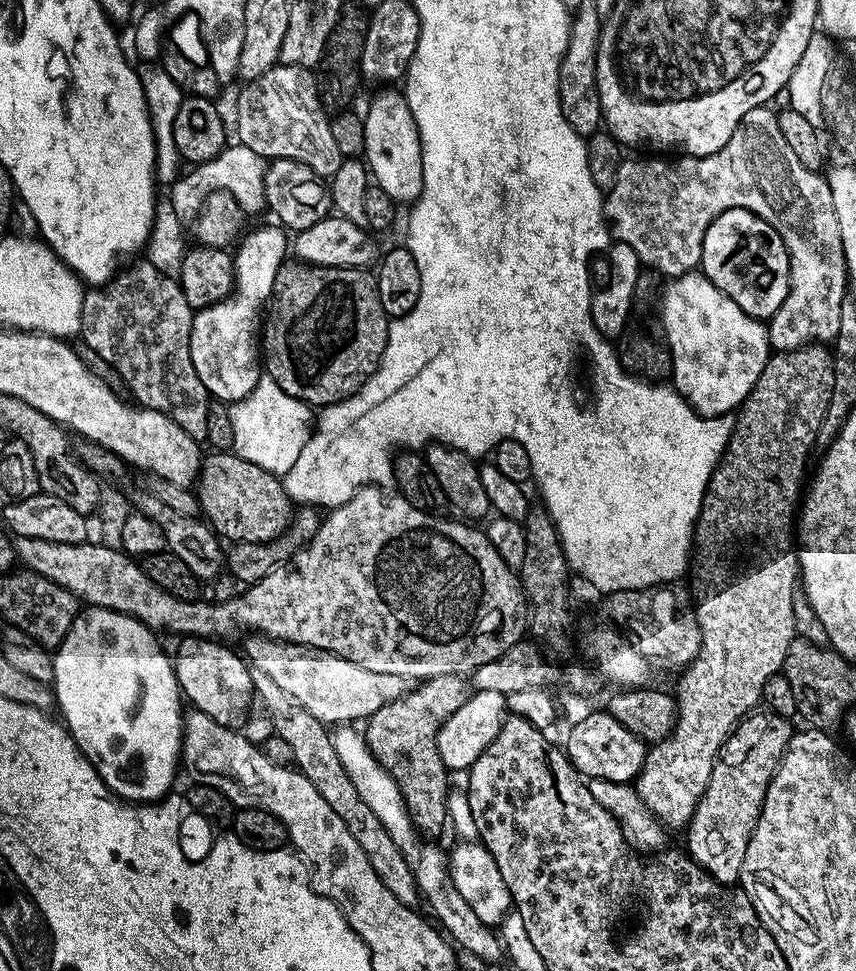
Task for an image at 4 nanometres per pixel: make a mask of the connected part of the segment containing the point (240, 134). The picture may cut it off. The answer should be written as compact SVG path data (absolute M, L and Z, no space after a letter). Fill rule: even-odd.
M277 62L257 80L247 81L241 87L238 98L238 128L235 139L259 156L272 160L297 160L310 166L310 170L317 172L321 178L330 178L346 157L338 150L334 134L330 134L330 116L329 113L324 113L326 104L322 99L322 88L317 77L315 80L312 75L313 69Z

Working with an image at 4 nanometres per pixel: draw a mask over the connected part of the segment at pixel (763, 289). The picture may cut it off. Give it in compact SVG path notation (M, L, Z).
M735 208L721 212L714 222L710 222L710 230L706 230L706 238L702 242L702 258L699 271L704 273L726 298L734 298L746 314L755 320L767 321L782 306L788 293L788 251L782 238L762 218L745 208Z

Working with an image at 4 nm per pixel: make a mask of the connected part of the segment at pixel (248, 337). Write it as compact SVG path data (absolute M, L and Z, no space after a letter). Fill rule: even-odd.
M275 227L256 228L235 245L232 269L236 283L232 294L193 315L190 358L194 362L194 370L198 370L198 378L202 378L202 386L206 386L209 397L217 401L235 402L246 398L262 375L262 364L258 359L262 313L272 297L274 278L290 252L289 237L284 237L285 229Z

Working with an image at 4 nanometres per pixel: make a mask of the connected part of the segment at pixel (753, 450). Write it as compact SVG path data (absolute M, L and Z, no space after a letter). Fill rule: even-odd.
M814 343L807 348L796 348L793 352L769 355L762 374L758 374L758 382L754 382L754 390L750 390L735 413L724 455L716 464L702 498L690 553L690 591L696 606L702 642L692 663L679 673L680 685L674 688L676 724L667 738L645 751L644 765L634 781L636 792L648 811L668 830L683 829L690 823L702 794L708 788L720 748L737 724L761 703L762 686L766 686L771 676L783 669L786 650L790 650L790 642L798 636L796 596L798 600L800 566L797 553L793 549L791 552L784 548L750 565L745 572L731 572L724 555L735 540L757 540L764 552L771 550L772 540L780 544L793 543L794 517L802 500L802 485L809 471L808 455L812 447L817 447L820 427L828 413L834 391L834 360L830 352L828 357L824 348L827 347Z

